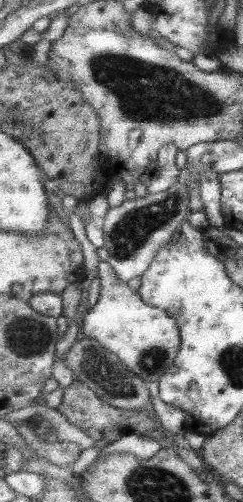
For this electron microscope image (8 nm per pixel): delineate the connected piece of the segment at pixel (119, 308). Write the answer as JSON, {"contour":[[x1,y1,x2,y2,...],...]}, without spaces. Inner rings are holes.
{"contour":[[99,261,102,294,97,306,84,314,84,334,96,340,102,348,114,352,130,371,140,375,144,381,160,382,164,373,172,368,182,347,179,323,166,310,144,302,138,291,132,292,118,276,109,261]]}

